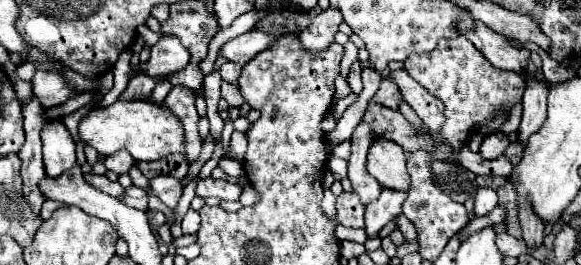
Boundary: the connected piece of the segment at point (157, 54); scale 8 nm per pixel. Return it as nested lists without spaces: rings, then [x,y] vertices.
[[[160,37],[160,41],[152,47],[150,59],[144,65],[138,63],[136,67],[132,67],[130,77],[170,75],[170,73],[184,69],[188,65],[188,61],[190,61],[190,53],[188,53],[188,49],[184,49],[184,45],[180,45],[180,41],[176,37]]]

